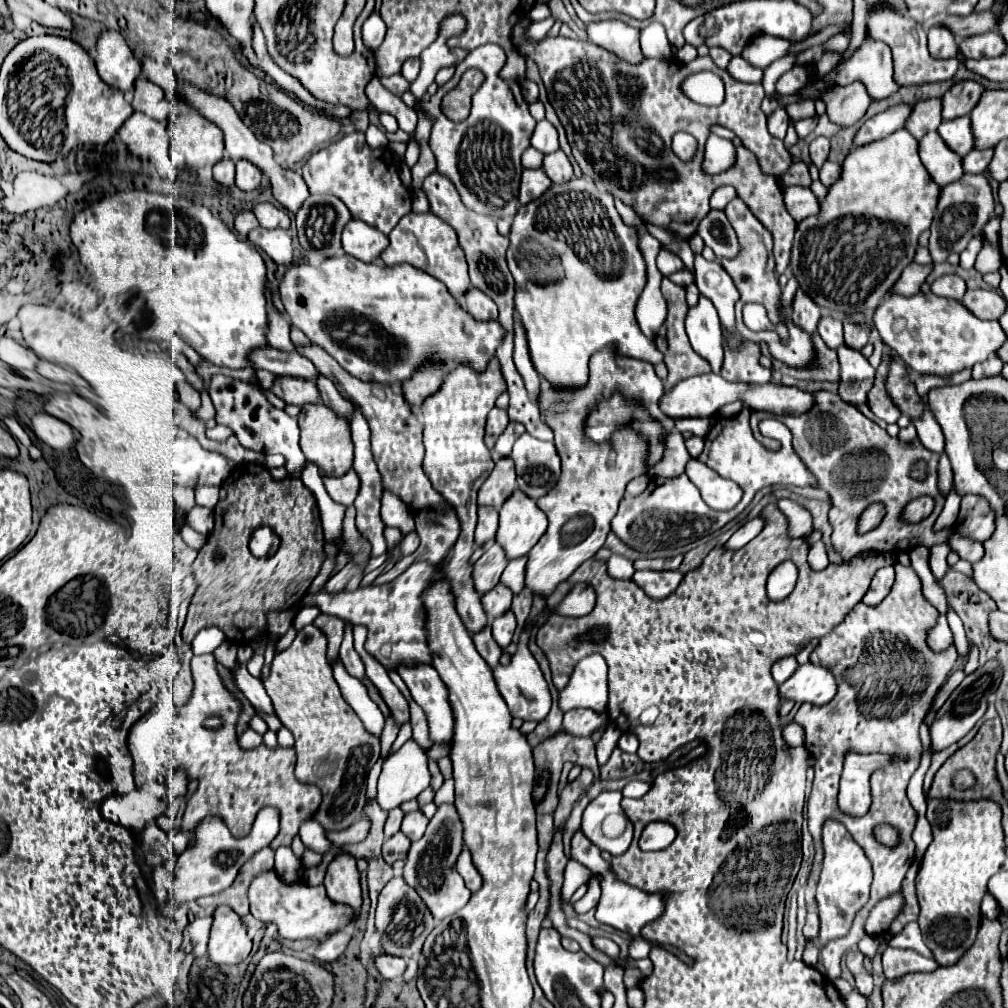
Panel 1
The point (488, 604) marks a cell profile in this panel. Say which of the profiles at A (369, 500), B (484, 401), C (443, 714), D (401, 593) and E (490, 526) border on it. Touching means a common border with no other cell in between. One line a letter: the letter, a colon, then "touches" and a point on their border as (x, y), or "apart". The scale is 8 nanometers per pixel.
A: apart
B: touches (483, 609)
C: apart
D: apart
E: apart

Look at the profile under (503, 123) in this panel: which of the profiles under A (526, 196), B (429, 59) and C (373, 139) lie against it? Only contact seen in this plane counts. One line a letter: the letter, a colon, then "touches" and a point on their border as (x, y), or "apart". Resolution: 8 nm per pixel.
A: touches (518, 188)
B: touches (462, 60)
C: apart

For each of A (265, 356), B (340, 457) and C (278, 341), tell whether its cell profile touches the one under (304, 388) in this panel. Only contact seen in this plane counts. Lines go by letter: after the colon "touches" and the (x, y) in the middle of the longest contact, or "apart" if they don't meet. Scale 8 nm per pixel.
A: touches (296, 376)
B: touches (310, 403)
C: apart

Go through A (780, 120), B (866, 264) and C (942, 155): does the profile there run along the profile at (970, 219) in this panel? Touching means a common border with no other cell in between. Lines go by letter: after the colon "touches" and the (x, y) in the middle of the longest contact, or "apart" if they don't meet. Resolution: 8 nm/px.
A: apart
B: touches (935, 208)
C: touches (952, 181)

